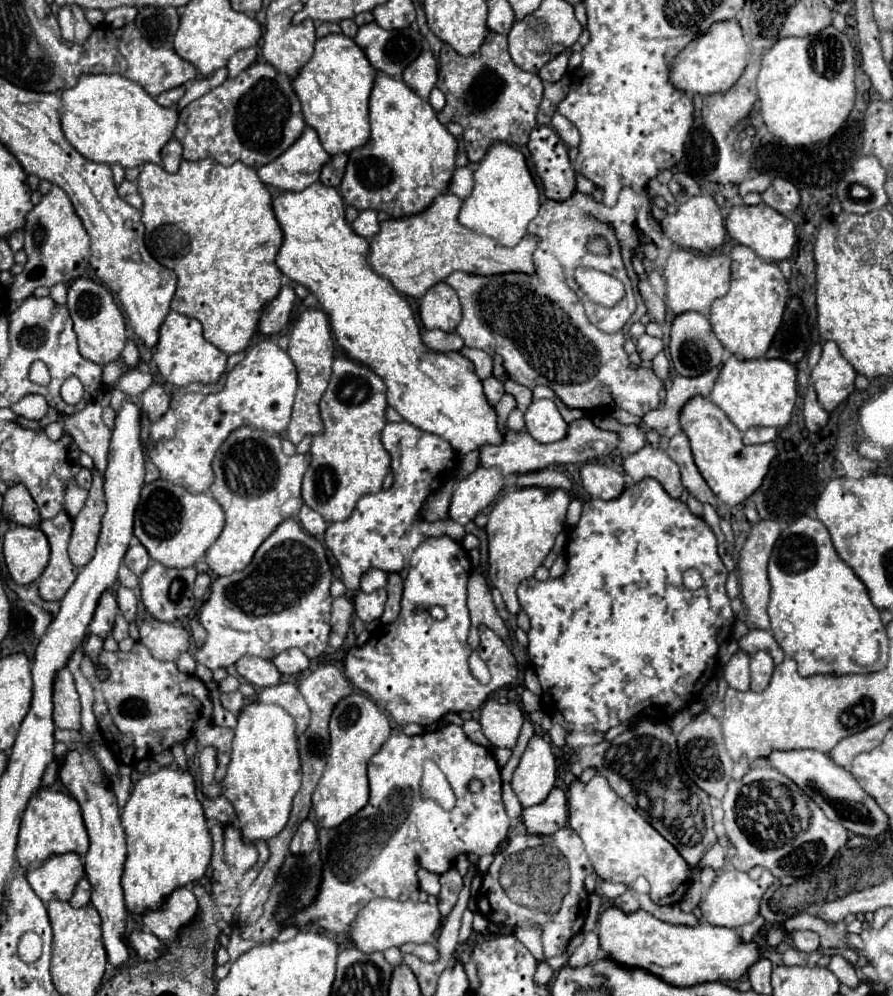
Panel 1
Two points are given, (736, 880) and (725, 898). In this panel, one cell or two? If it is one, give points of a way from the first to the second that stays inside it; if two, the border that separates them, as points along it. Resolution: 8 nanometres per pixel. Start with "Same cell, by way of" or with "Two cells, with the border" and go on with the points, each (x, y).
Same cell, by way of (733, 889)

